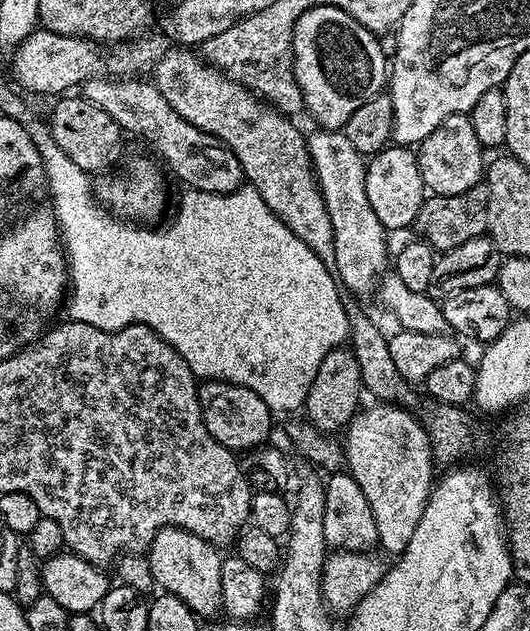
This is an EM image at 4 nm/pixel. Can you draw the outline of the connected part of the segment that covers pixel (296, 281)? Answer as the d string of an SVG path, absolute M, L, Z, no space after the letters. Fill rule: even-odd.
M37 141L37 152L40 153L42 166L45 168L47 194L48 196L50 194L53 202L51 206L55 219L59 223L64 254L67 255L69 279L67 305L69 304L70 312L68 315L74 321L101 328L102 331L117 331L123 327L135 325L147 326L153 332L157 332L157 336L164 338L183 357L185 364L189 364L189 368L195 373L196 379L241 384L249 388L249 392L257 392L257 396L265 400L265 404L272 412L279 413L280 410L281 413L287 414L290 410L302 411L304 409L307 393L317 376L317 368L321 368L321 360L325 360L330 350L340 349L349 338L349 322L346 320L345 309L341 306L341 297L338 296L340 283L336 275L319 259L317 252L313 252L313 248L309 248L305 240L293 236L291 229L271 211L269 204L261 200L261 196L256 194L250 184L244 184L228 194L210 194L190 188L184 189L171 223L164 230L157 230L145 228L143 226L146 225L135 222L124 222L121 218L111 214L105 206L95 201L95 186L91 184L92 177L87 171L74 164L55 142ZM262 254L263 274L259 274L259 257Z

